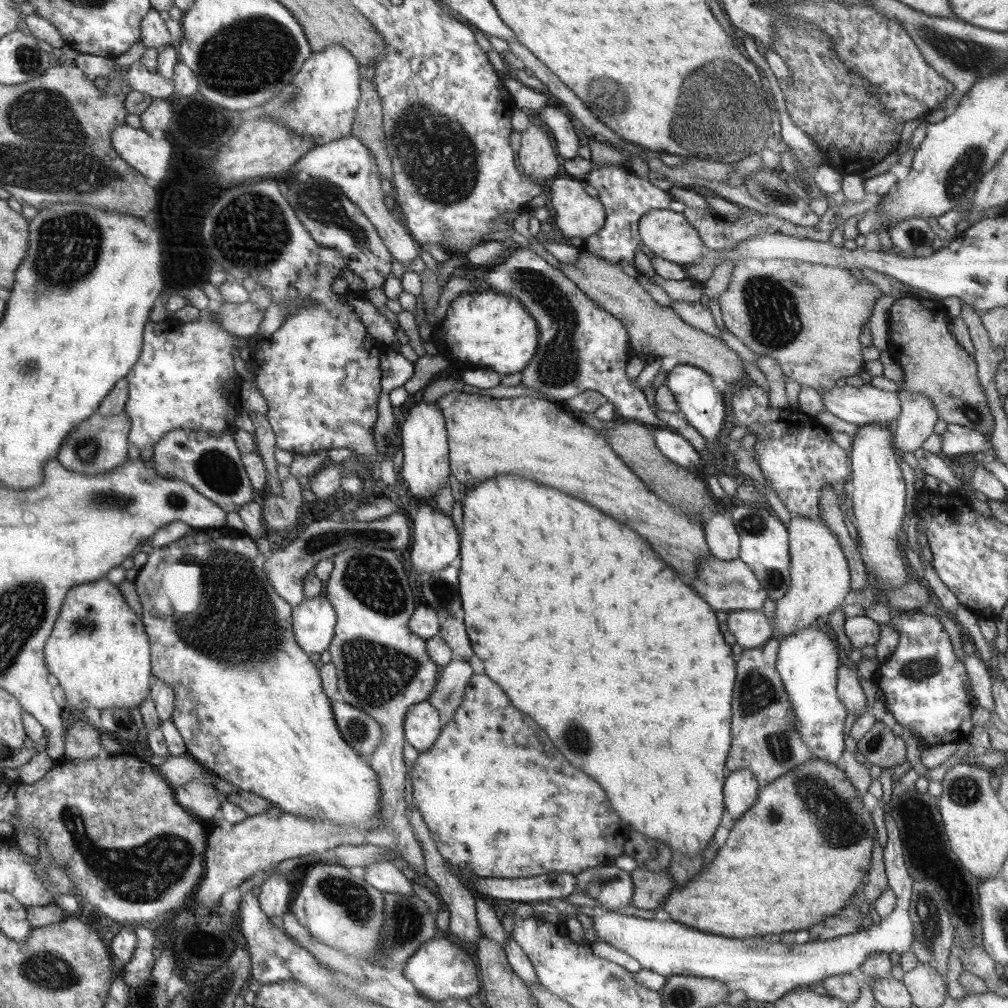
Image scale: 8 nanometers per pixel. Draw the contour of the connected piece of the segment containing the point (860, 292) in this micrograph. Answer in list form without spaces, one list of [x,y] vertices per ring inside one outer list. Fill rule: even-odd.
[[[738,259],[732,278],[725,291],[720,293],[718,302],[721,308],[722,320],[724,320],[724,327],[730,331],[737,339],[742,341],[746,347],[752,350],[755,354],[764,354],[764,356],[772,356],[774,360],[778,360],[780,368],[784,377],[798,382],[802,386],[814,388],[822,395],[828,392],[828,388],[834,388],[838,380],[848,378],[848,376],[858,376],[864,370],[864,357],[862,356],[862,344],[858,342],[858,336],[862,332],[862,326],[866,324],[866,318],[872,316],[872,308],[876,304],[876,300],[880,298],[880,289],[872,281],[867,280],[863,276],[854,278],[850,271],[840,268],[825,266],[822,264],[809,264],[800,260],[787,259]]]

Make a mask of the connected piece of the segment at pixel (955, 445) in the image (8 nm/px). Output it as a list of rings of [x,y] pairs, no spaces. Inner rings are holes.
[[[947,424],[946,431],[942,434],[942,455],[970,454],[970,452],[983,452],[988,457],[995,458],[992,443],[987,435],[958,424]]]

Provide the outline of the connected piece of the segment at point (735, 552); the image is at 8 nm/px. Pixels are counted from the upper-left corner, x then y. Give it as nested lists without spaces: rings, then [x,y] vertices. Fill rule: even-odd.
[[[723,511],[716,513],[705,523],[705,537],[713,556],[725,561],[739,557],[740,535],[732,521],[732,515]]]

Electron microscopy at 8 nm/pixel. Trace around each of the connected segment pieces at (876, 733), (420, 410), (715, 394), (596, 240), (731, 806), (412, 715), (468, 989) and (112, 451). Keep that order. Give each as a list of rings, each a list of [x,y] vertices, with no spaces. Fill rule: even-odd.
[[[879,721],[857,742],[857,749],[862,760],[881,768],[890,768],[907,760],[906,742]]]
[[[428,401],[416,404],[400,426],[400,438],[400,449],[403,452],[401,470],[402,478],[408,484],[406,486],[418,500],[432,499],[432,492],[436,492],[448,480],[452,466],[448,464],[449,431],[442,409],[436,403]]]
[[[680,363],[668,372],[665,380],[676,399],[679,414],[686,418],[705,440],[716,442],[726,424],[726,406],[724,406],[724,394],[712,384],[709,373],[694,365]]]
[[[608,164],[590,170],[585,176],[590,186],[598,196],[598,201],[605,206],[605,227],[597,235],[591,235],[584,242],[586,252],[594,252],[594,256],[601,257],[611,264],[620,265],[627,262],[635,267],[636,250],[642,250],[640,238],[641,220],[651,211],[670,209],[672,199],[667,190],[654,186],[648,179],[640,178],[631,169],[631,166],[624,167],[616,164]]]
[[[738,769],[726,777],[726,810],[735,822],[754,807],[760,794],[760,787],[757,777],[750,769]]]
[[[420,702],[409,709],[405,718],[405,740],[419,753],[427,752],[441,736],[444,726],[441,713],[429,702]]]
[[[446,934],[436,935],[422,943],[420,949],[406,962],[404,977],[416,987],[418,994],[433,1001],[446,1003],[466,1000],[469,996],[479,994],[480,990],[474,958],[466,952],[466,948],[450,942]]]
[[[124,410],[112,416],[96,412],[94,416],[74,427],[73,432],[65,439],[57,459],[66,469],[81,476],[98,476],[112,472],[116,467],[122,467],[129,458],[128,432],[131,427],[130,417]]]

